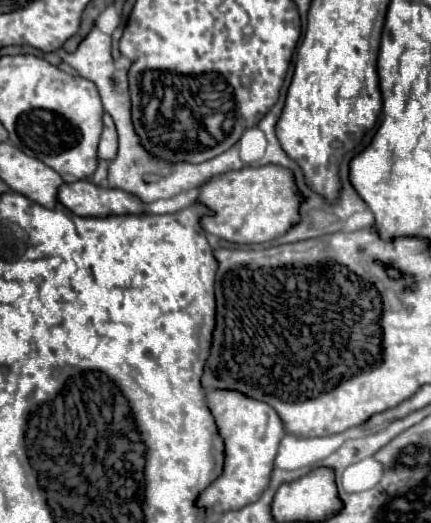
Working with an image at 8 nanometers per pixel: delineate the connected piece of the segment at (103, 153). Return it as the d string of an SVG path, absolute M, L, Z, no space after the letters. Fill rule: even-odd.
M104 112L102 116L104 128L102 128L102 136L100 136L100 146L98 146L98 158L102 160L112 160L114 154L118 152L118 138L116 138L116 128L114 122L110 118L110 114Z

